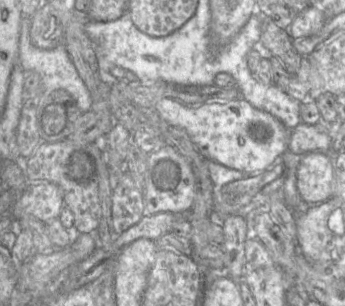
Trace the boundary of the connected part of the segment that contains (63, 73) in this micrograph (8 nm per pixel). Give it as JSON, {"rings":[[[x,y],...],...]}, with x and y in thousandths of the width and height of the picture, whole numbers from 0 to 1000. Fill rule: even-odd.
{"rings":[[[67,52],[61,65],[49,203],[72,235],[101,232],[116,245],[122,284],[133,294],[133,301],[148,301],[162,291],[191,294],[217,324],[226,353],[241,369],[255,366],[272,333],[270,314],[232,252],[188,150],[168,150],[148,163],[122,163],[101,154],[90,141],[84,118],[87,82],[87,59]]]}

